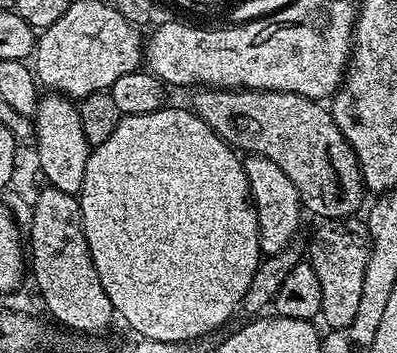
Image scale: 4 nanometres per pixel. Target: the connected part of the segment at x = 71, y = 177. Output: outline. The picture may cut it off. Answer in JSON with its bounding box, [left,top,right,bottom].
[32,93,91,195]

